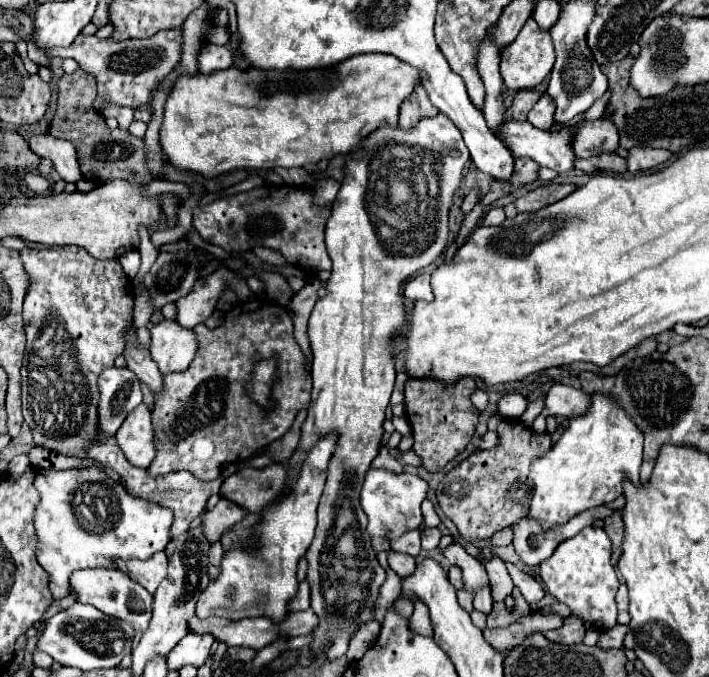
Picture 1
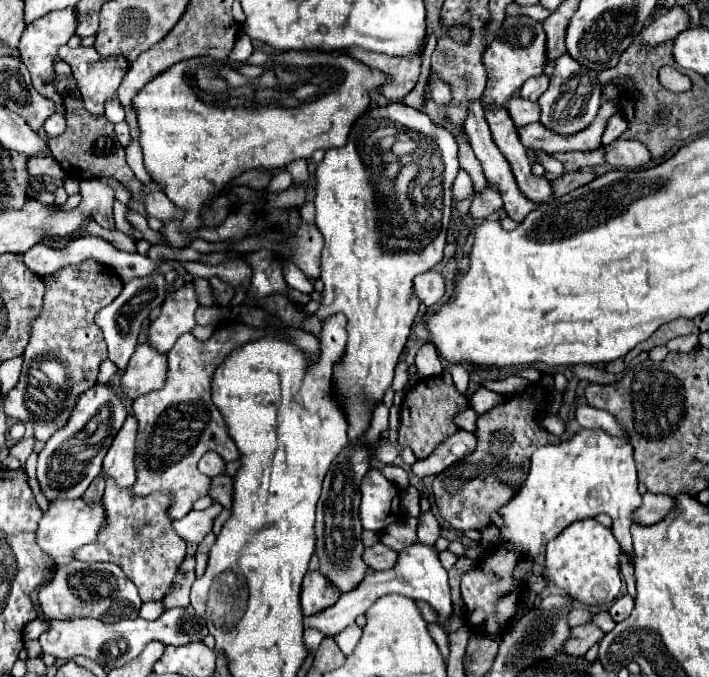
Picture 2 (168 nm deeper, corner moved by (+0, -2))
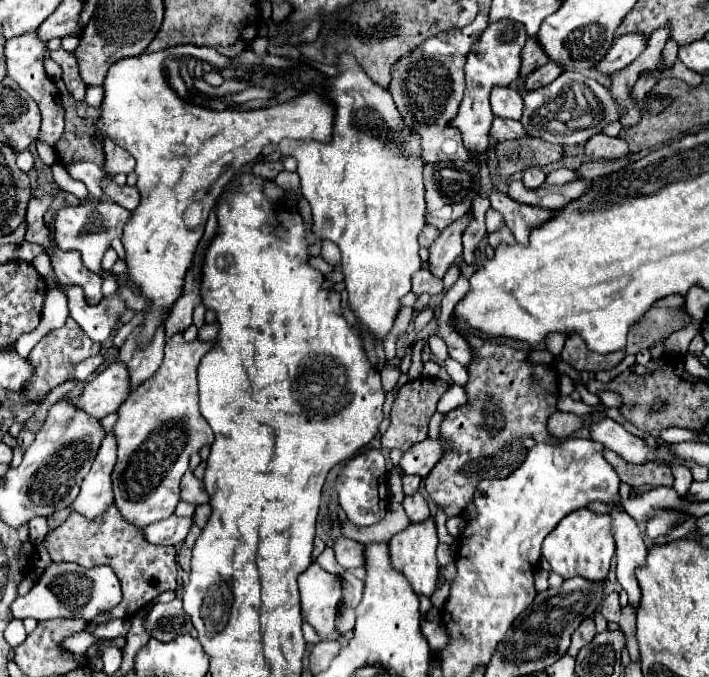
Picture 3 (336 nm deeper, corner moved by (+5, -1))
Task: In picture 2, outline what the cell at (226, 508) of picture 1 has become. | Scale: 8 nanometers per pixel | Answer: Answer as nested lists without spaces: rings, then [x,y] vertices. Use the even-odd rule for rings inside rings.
[[[213,503],[211,507],[203,509],[203,511],[191,511],[187,517],[173,521],[173,531],[187,543],[195,543],[199,545],[203,541],[203,537],[207,533],[211,533],[213,527],[213,519],[221,513],[221,505]]]

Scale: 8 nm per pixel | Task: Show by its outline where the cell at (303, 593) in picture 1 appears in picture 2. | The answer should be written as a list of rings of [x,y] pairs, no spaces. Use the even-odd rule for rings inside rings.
[[[309,571],[301,585],[301,607],[303,615],[311,617],[327,607],[335,605],[341,597],[339,587],[335,587],[329,579],[323,577],[321,571]]]

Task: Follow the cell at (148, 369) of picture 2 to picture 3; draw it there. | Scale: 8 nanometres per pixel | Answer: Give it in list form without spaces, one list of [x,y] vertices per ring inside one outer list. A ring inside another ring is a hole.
[[[114,362],[102,370],[90,384],[86,384],[80,398],[72,402],[82,406],[90,416],[104,418],[120,408],[120,404],[130,396],[132,384],[128,376],[128,366],[124,362]]]

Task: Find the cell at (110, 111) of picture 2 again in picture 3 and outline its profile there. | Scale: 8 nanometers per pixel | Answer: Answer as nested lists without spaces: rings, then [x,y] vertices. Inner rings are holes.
[[[90,86],[84,100],[86,100],[90,106],[100,108],[100,106],[102,106],[102,100],[104,100],[104,88],[102,88],[102,86]]]

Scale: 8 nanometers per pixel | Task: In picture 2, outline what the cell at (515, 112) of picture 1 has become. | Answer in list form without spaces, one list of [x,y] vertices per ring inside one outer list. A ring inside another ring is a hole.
[[[543,73],[543,75],[537,75],[535,79],[525,81],[523,87],[521,87],[521,91],[519,91],[519,95],[521,95],[523,99],[537,101],[537,99],[547,91],[547,87],[549,87],[549,77]]]

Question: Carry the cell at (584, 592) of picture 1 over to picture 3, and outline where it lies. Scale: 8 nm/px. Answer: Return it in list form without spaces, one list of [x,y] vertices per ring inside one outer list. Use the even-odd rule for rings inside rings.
[[[580,508],[570,512],[560,524],[546,536],[542,544],[542,556],[548,560],[552,570],[560,574],[564,580],[574,576],[586,578],[590,582],[606,582],[610,562],[614,556],[614,540],[610,534],[610,516],[608,514],[594,514],[588,508]]]

